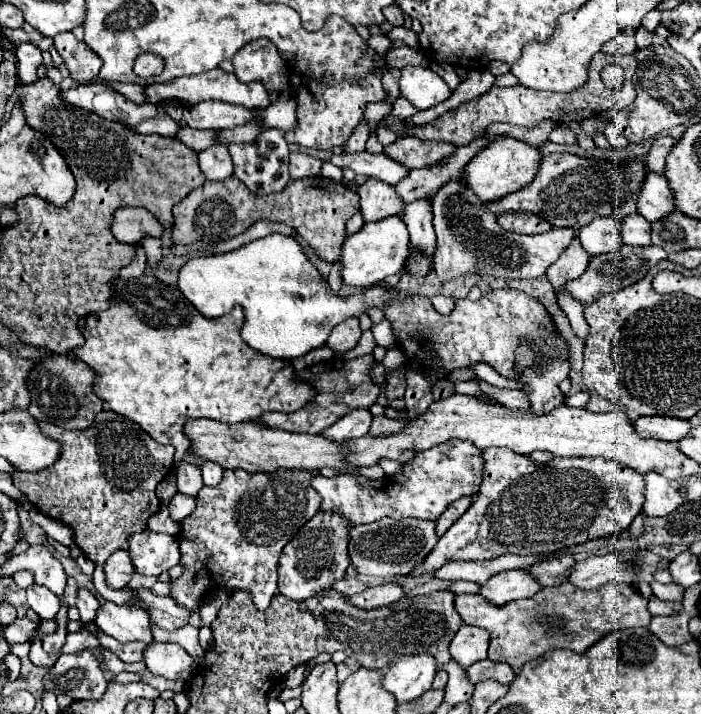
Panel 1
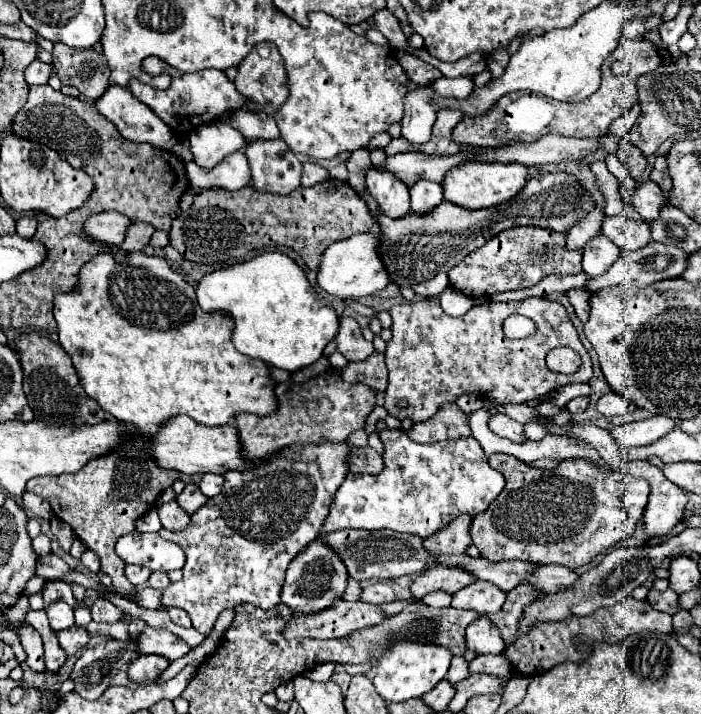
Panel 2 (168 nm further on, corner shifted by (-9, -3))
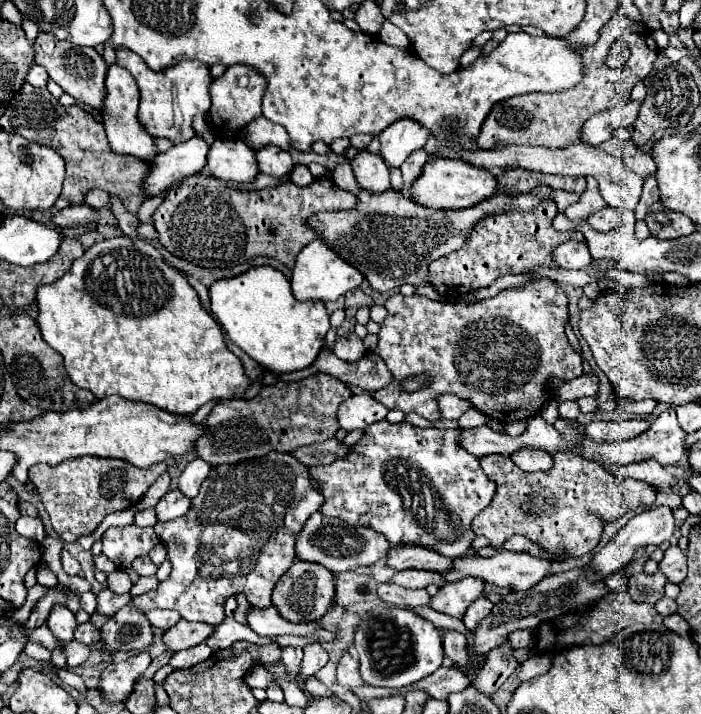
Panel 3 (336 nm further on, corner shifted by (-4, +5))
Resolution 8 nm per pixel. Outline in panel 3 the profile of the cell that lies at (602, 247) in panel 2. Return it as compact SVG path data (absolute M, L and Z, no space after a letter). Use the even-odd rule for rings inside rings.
M568 241L568 243L562 243L556 247L554 261L562 269L584 269L592 263L592 257L590 257L588 245L584 241L582 243Z

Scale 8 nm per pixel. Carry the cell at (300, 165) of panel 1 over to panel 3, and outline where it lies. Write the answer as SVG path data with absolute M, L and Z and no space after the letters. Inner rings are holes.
M298 163L298 165L294 165L290 181L294 181L296 185L310 185L314 181L314 177L312 177L312 173L310 173L310 169L306 165Z

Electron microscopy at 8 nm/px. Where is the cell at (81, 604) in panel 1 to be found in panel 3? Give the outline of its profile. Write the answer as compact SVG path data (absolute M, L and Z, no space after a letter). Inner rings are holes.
M102 589L98 595L96 595L96 599L98 599L98 613L100 615L106 615L106 617L112 617L118 609L122 609L124 605L128 605L130 603L130 599L132 599L132 595L116 595L116 593L112 593L110 589Z

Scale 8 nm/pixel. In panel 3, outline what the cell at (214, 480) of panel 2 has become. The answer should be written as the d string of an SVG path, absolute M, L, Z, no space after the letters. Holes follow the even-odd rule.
M198 457L192 459L192 461L186 465L186 469L182 471L182 475L180 475L178 489L180 489L186 497L194 499L194 497L198 495L198 491L200 491L202 481L210 475L210 471L212 471L212 465L210 465L210 463L202 461L202 459L198 459Z

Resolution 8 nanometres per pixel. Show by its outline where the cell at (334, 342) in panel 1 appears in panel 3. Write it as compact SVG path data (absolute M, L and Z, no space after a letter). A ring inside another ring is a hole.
M344 333L342 337L338 337L332 351L338 359L344 359L344 361L350 361L350 363L358 361L360 357L366 355L366 347L356 333Z

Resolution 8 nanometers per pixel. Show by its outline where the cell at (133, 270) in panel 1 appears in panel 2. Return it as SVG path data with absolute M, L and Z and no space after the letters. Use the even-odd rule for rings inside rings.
M135 221L129 225L127 233L125 233L125 241L119 246L113 245L113 250L124 251L143 251L145 245L149 243L151 235L153 235L153 227L149 227L147 223L141 223L141 221Z

